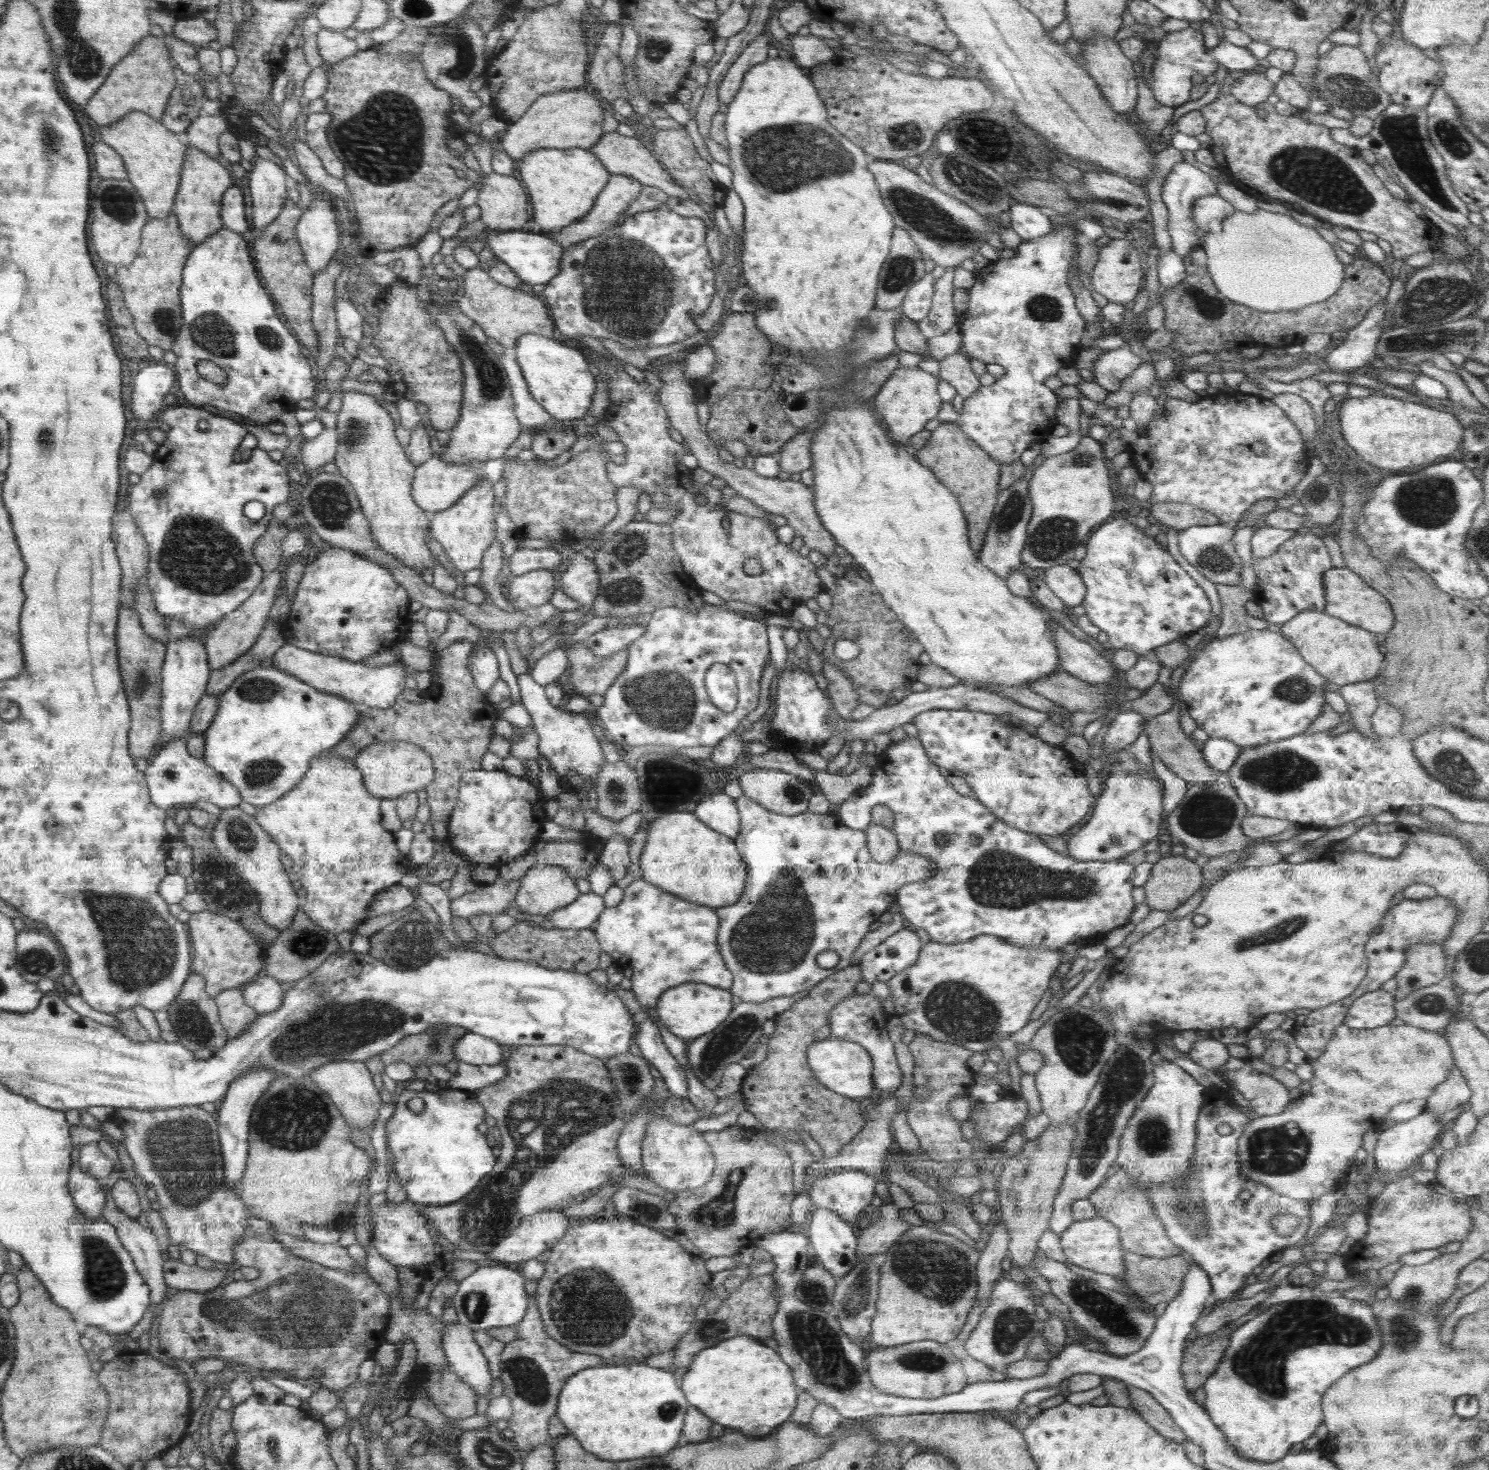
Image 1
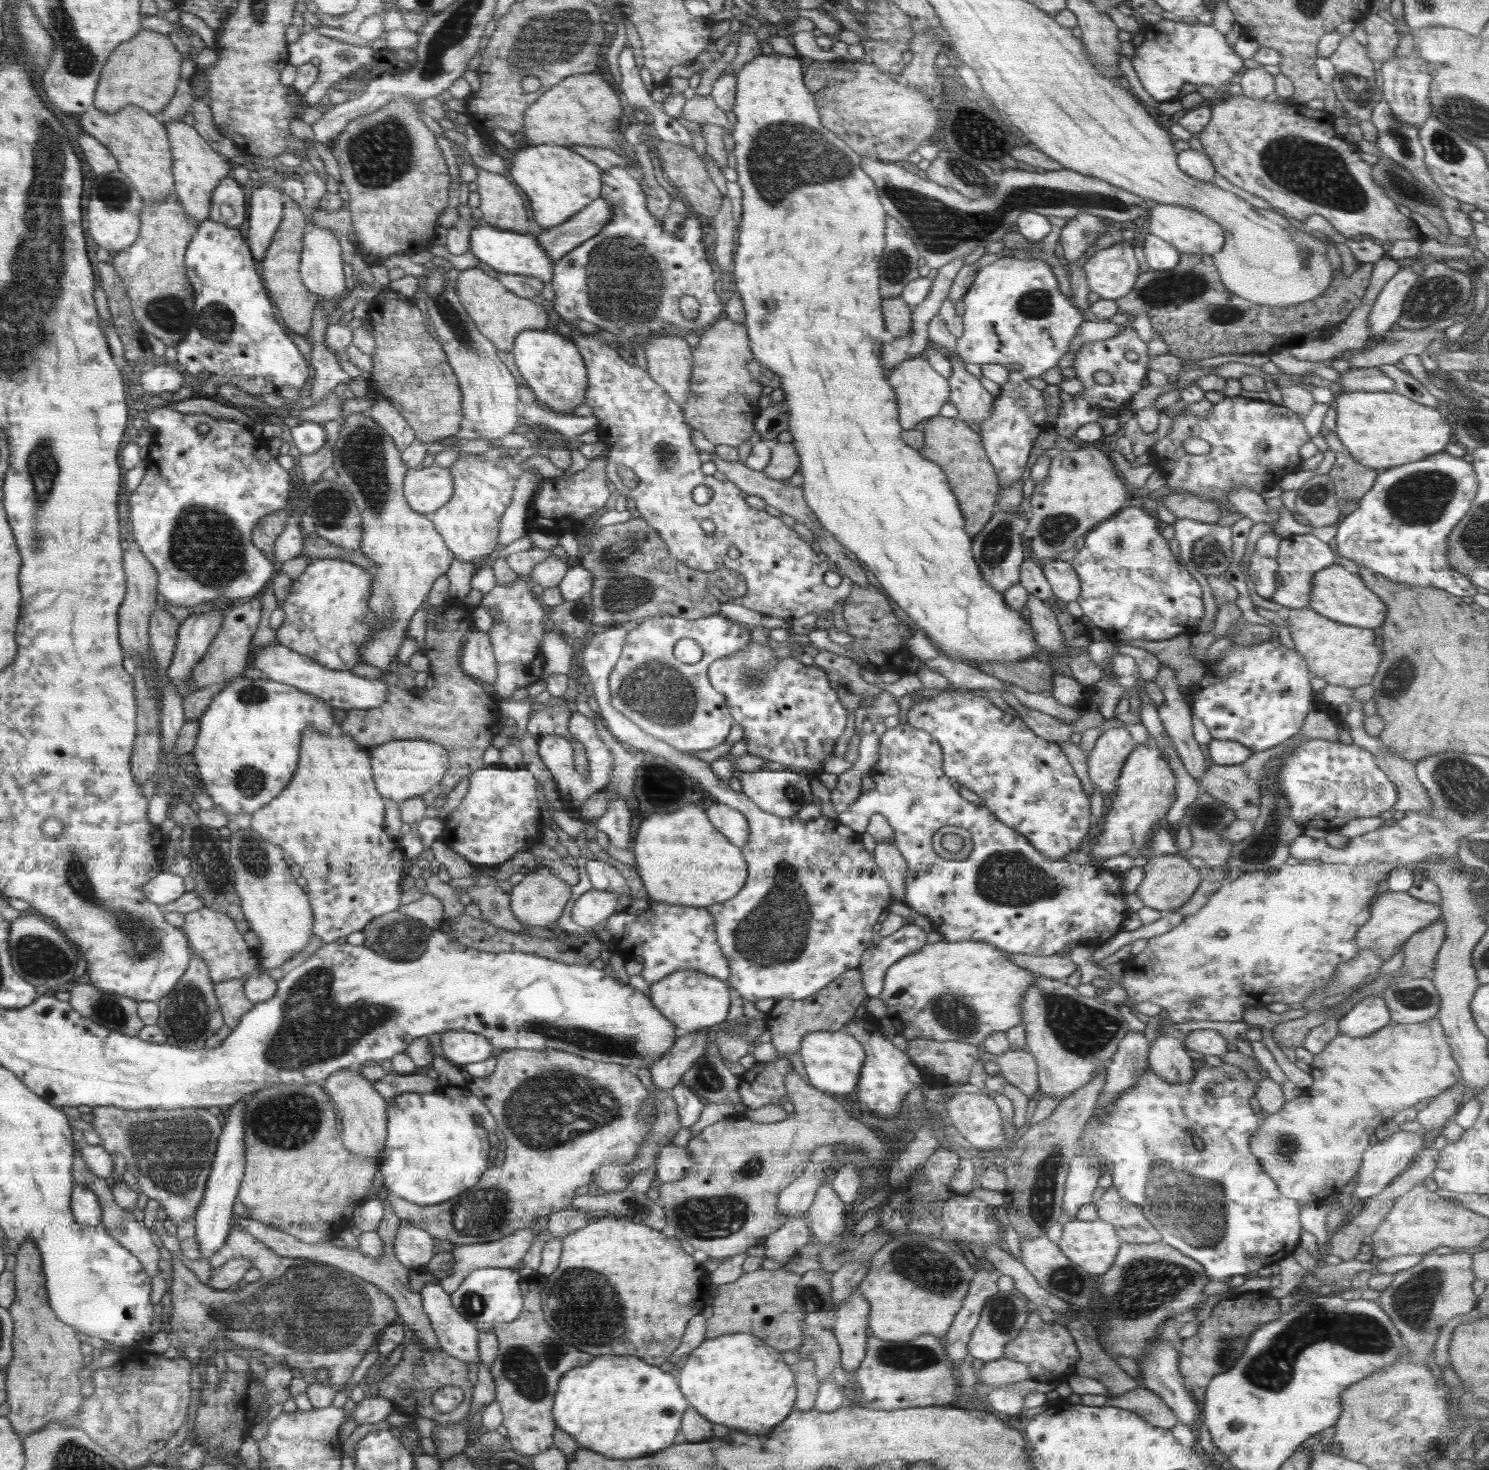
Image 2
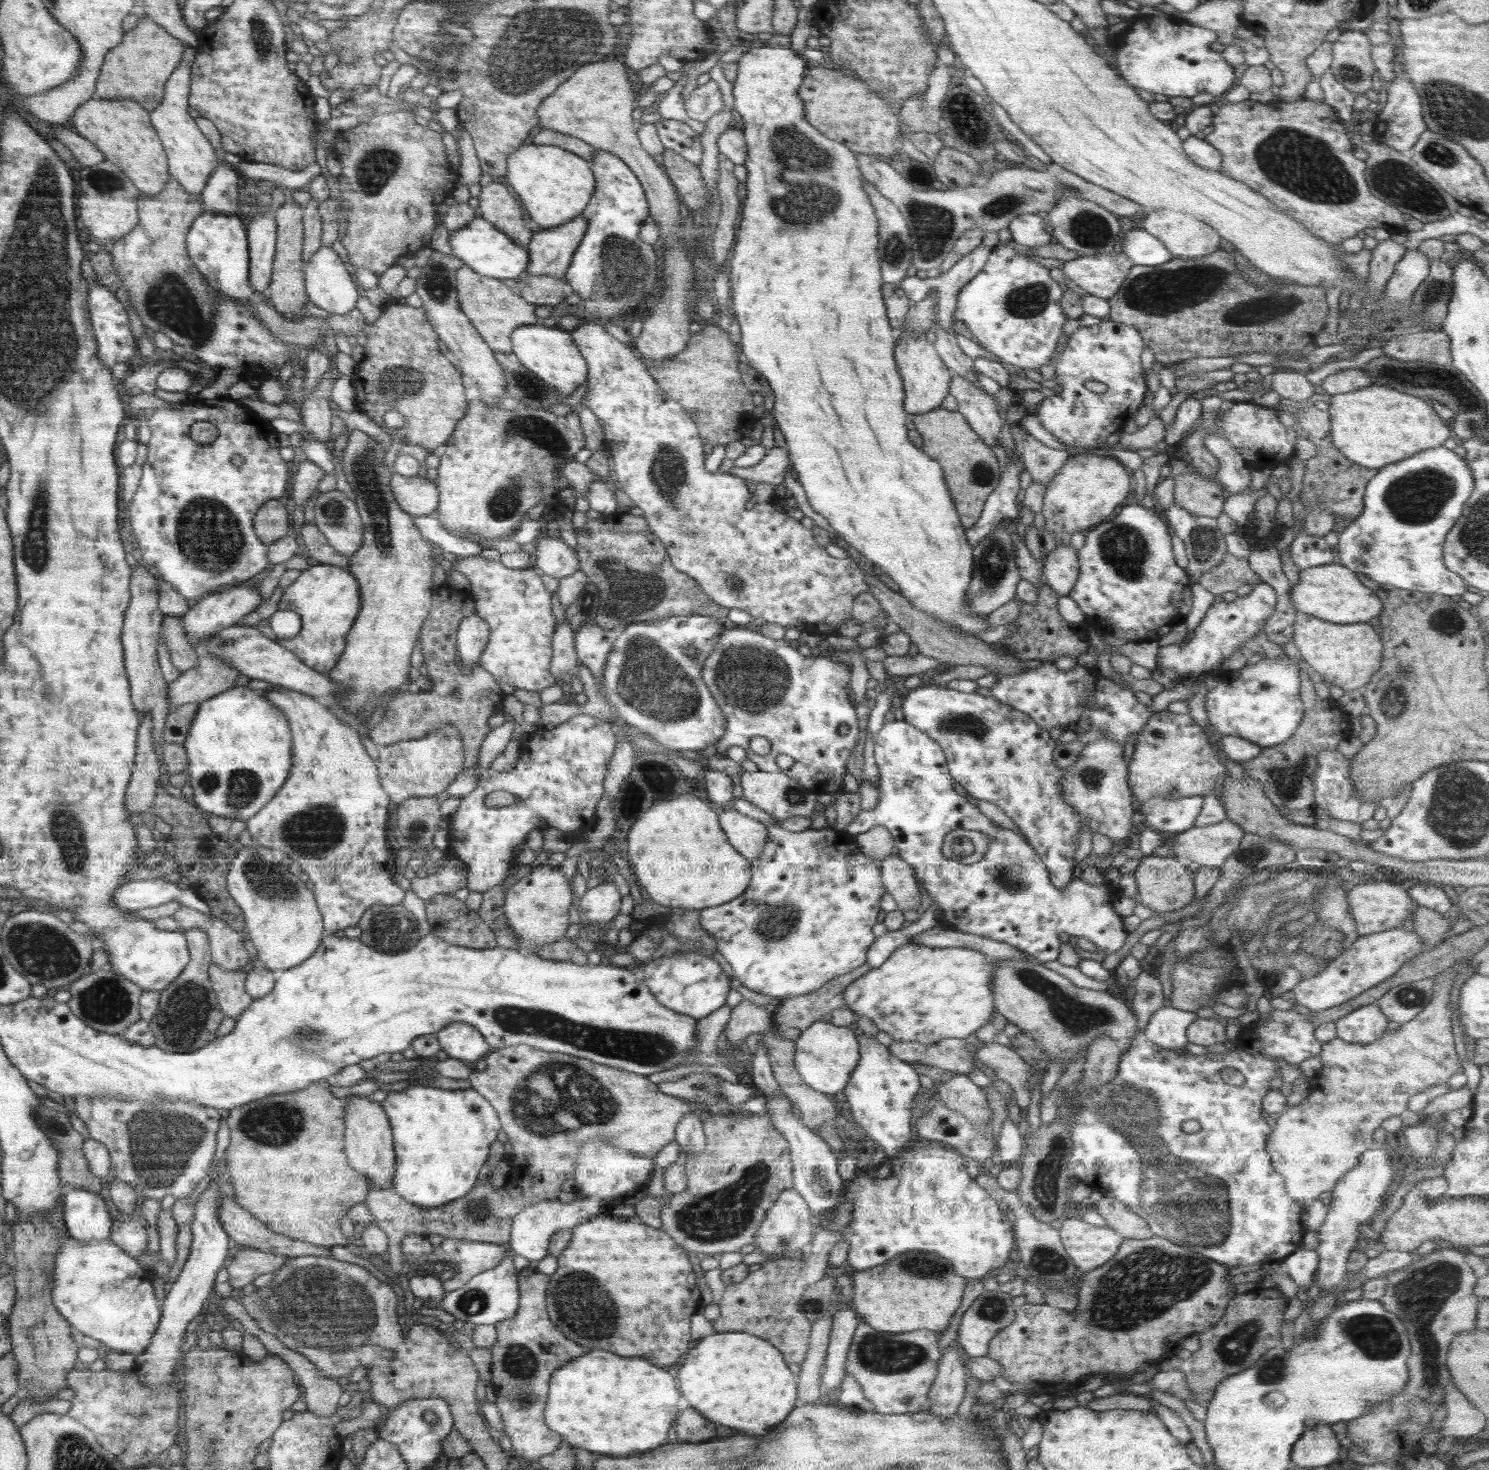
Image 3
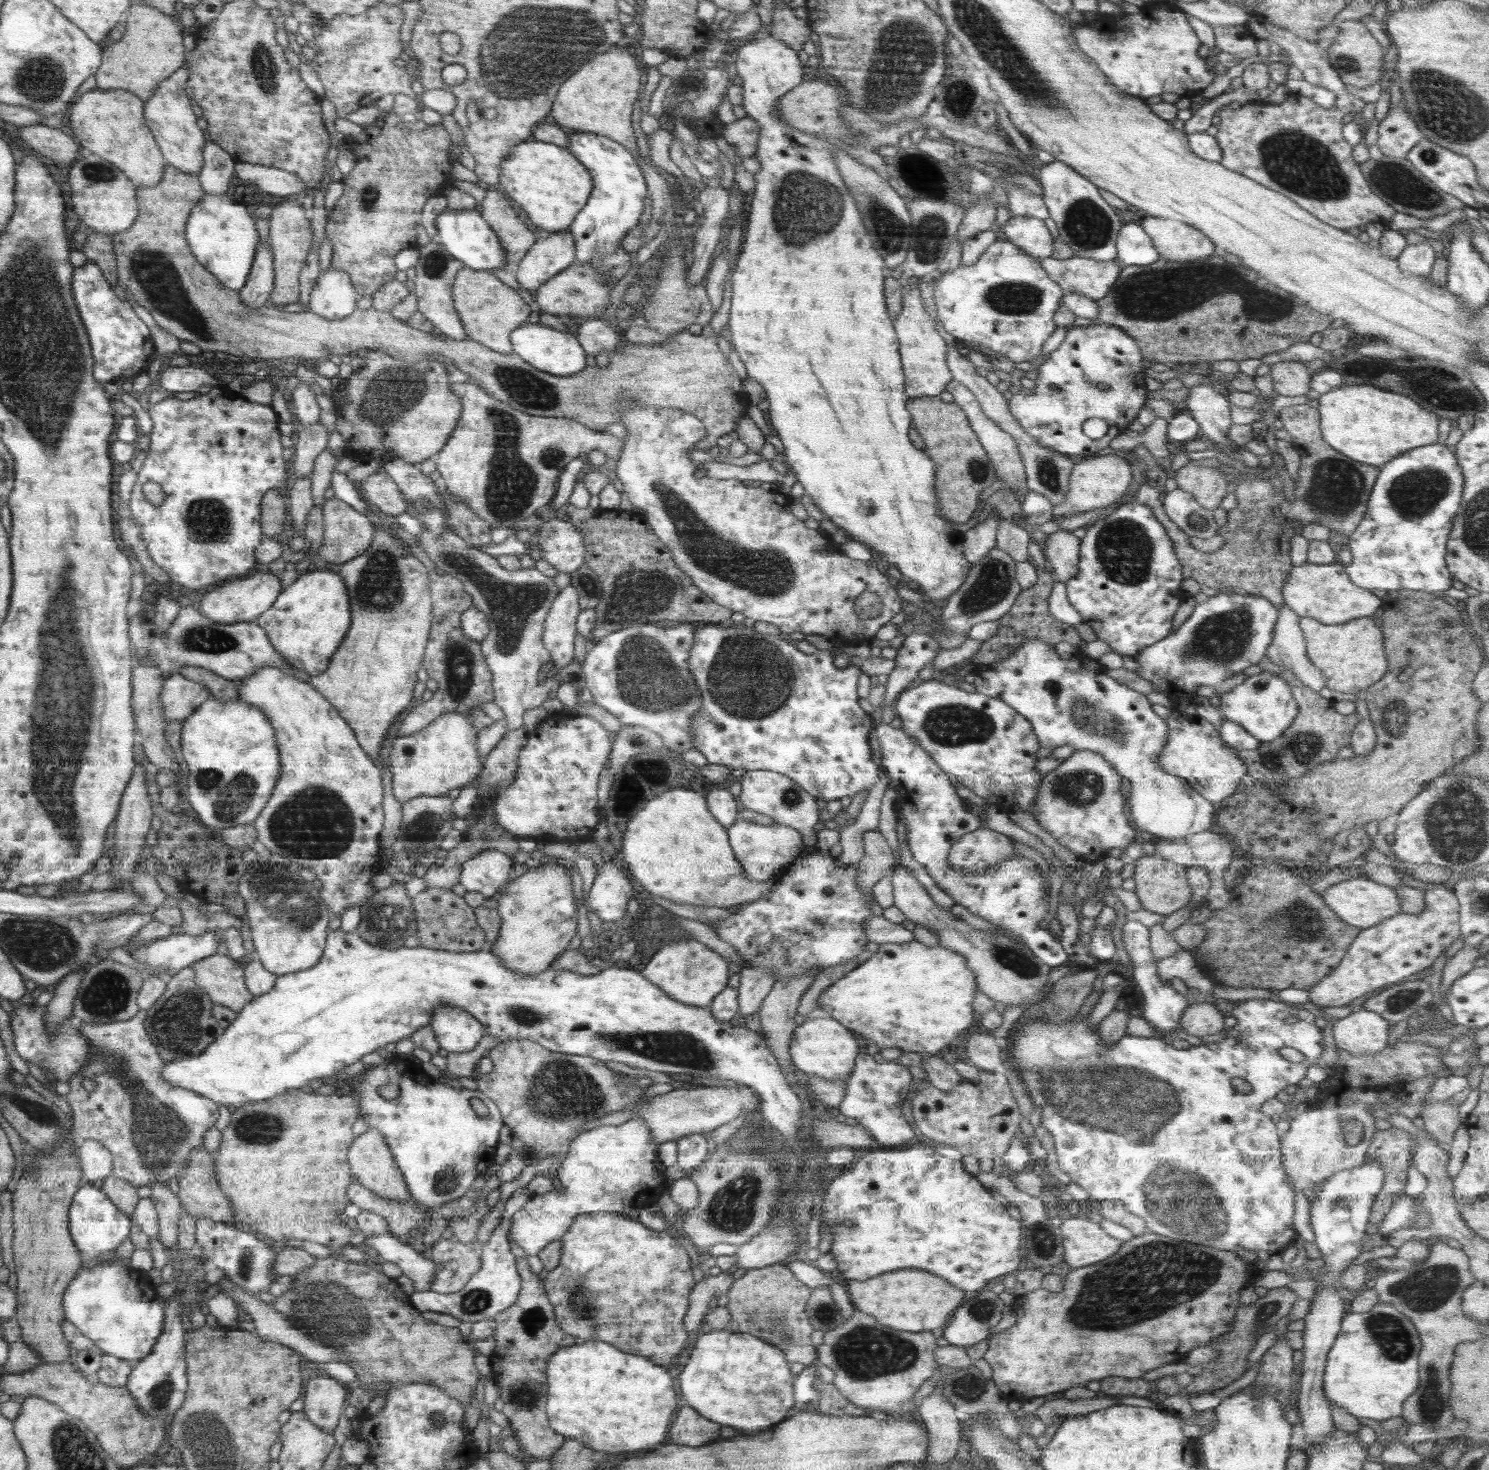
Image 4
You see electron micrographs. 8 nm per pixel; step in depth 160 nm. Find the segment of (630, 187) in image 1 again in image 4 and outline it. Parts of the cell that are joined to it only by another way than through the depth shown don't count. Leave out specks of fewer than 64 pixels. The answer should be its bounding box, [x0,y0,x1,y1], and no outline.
[515,232,578,294]

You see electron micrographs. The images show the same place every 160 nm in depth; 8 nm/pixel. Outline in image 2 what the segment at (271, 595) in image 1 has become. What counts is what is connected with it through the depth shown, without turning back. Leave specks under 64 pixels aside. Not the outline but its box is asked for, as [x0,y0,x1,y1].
[191,598,260,691]

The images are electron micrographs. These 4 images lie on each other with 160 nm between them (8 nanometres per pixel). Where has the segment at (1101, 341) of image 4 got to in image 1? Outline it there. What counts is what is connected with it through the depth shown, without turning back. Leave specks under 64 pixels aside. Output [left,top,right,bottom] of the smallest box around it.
[1092,344,1141,392]

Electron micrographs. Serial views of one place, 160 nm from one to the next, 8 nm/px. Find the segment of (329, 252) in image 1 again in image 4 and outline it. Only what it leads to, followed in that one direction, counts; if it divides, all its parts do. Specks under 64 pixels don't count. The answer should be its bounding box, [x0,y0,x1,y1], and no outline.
[308,266,358,320]

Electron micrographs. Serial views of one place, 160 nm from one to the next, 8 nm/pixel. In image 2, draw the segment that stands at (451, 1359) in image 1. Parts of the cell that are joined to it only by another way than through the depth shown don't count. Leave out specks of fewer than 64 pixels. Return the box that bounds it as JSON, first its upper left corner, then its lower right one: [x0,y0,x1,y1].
[420,1281,479,1362]

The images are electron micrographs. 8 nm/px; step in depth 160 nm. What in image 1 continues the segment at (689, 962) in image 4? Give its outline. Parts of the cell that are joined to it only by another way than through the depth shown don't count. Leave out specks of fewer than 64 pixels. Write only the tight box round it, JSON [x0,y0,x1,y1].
[655,982,732,1044]

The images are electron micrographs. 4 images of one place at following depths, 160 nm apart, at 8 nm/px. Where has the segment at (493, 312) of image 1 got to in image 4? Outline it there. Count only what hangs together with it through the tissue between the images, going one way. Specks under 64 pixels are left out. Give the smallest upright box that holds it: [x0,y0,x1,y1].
[452,267,532,354]

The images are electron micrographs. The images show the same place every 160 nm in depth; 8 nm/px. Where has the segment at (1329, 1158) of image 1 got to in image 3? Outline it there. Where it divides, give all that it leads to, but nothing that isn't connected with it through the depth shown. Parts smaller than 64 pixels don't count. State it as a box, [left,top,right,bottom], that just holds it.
[1266,969,1463,1212]

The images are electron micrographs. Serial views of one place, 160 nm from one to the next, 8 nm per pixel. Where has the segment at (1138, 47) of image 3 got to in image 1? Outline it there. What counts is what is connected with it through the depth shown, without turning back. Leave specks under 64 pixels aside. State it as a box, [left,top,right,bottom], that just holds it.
[1149,28,1259,109]

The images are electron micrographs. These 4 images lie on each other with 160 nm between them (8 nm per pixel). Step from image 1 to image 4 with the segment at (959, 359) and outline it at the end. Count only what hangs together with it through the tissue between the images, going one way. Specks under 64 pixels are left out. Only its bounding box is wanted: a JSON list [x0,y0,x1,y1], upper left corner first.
[945,380,1031,500]

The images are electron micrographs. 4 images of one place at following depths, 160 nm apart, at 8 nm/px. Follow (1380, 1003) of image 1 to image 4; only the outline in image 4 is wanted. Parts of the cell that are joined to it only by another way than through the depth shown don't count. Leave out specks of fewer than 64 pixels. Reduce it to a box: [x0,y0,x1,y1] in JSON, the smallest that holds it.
[1332,1008,1392,1054]

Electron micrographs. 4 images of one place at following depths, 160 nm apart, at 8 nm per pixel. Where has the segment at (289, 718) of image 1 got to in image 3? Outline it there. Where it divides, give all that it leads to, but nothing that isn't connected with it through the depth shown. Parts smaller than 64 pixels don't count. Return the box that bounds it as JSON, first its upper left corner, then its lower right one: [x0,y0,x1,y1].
[183,686,292,821]

